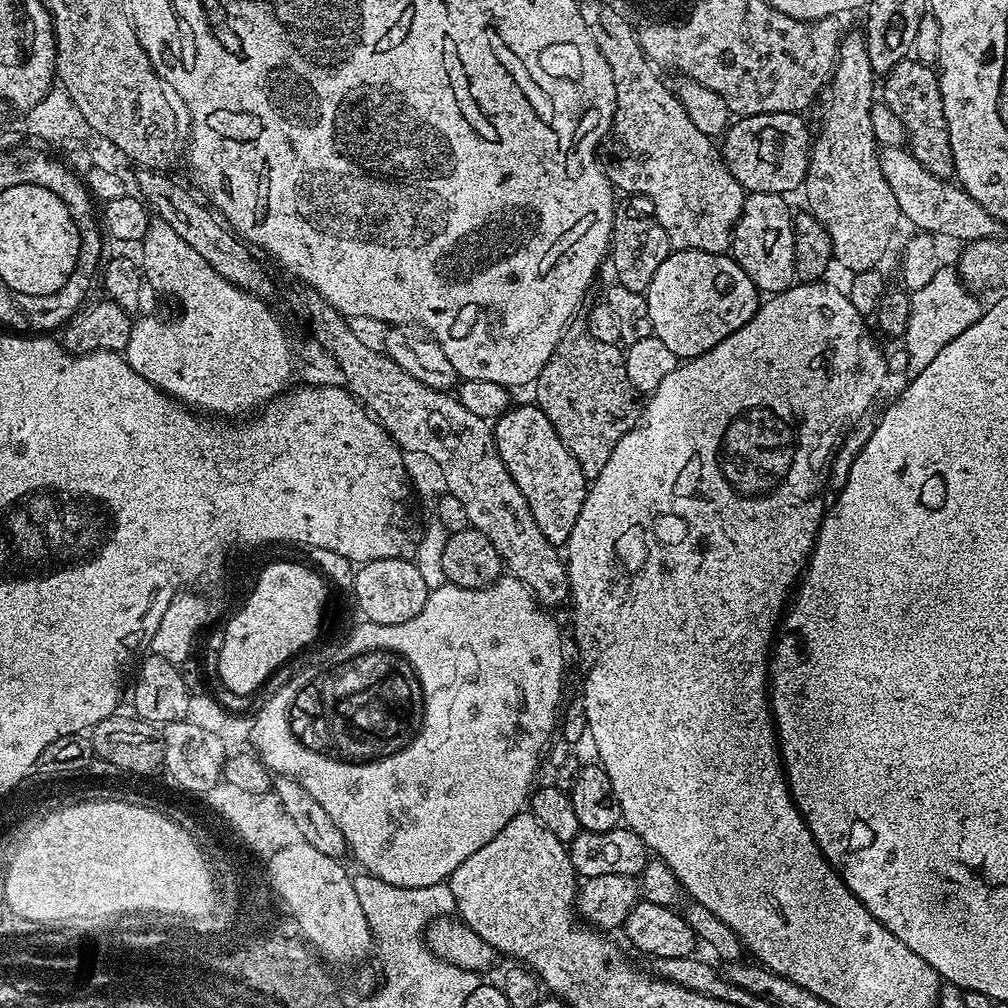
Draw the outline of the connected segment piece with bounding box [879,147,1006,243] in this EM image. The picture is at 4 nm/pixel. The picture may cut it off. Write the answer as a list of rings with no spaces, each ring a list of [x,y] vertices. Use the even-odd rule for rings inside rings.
[[[881,147],[879,165],[897,199],[901,217],[907,223],[909,221],[914,226],[913,229],[963,243],[998,237],[1005,233],[1006,226],[987,214],[970,194],[966,194],[964,188],[949,179],[940,180],[936,175],[930,174],[907,147]]]

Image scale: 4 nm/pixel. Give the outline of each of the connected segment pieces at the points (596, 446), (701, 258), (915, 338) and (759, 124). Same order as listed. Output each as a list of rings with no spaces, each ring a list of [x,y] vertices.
[[[573,319],[565,328],[558,346],[554,346],[550,362],[542,366],[538,378],[534,381],[535,388],[536,407],[542,410],[542,414],[546,414],[546,418],[550,418],[550,426],[554,426],[558,438],[562,438],[562,446],[566,446],[566,450],[574,454],[578,466],[582,466],[585,478],[590,482],[595,480],[598,474],[602,474],[602,466],[606,466],[610,454],[614,454],[614,446],[618,446],[624,435],[639,422],[642,411],[642,396],[626,374],[621,345],[598,342],[598,338],[594,338],[594,334],[588,332],[583,319]]]
[[[689,248],[673,250],[666,262],[658,266],[646,295],[653,336],[659,338],[669,350],[674,350],[674,354],[681,361],[692,360],[695,356],[714,350],[718,342],[742,330],[742,326],[746,326],[746,322],[754,318],[762,303],[761,293],[757,292],[754,282],[750,282],[750,274],[746,274],[746,270],[742,270],[742,266],[738,266],[738,262],[733,260],[731,255]]]
[[[952,266],[940,268],[927,286],[911,293],[910,299],[910,318],[902,337],[902,345],[908,351],[907,375],[914,377],[926,370],[926,366],[930,366],[930,361],[942,351],[942,346],[954,342],[962,330],[970,330],[970,326],[978,322],[986,308],[983,303],[980,305],[981,297],[977,293],[960,283],[960,274]]]
[[[794,112],[741,116],[728,125],[722,136],[724,165],[738,178],[749,192],[779,192],[789,194],[801,187],[808,173],[808,157],[814,147],[813,137],[808,136],[803,115]]]

